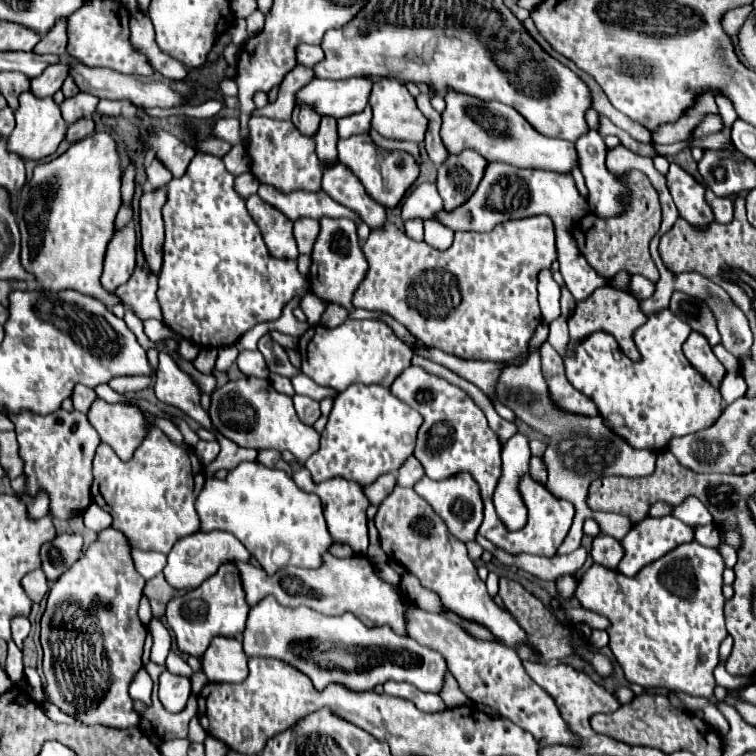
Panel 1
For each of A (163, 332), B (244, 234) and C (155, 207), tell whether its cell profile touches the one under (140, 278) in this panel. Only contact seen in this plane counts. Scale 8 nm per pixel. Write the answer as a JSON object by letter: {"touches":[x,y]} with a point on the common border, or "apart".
{"A":{"touches":[153,318]},"B":{"touches":[157,298]},"C":{"touches":[151,269]}}

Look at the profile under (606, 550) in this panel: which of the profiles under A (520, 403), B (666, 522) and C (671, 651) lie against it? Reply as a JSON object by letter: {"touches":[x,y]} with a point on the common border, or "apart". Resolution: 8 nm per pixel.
{"A":{"touches":[611,536]},"B":{"touches":[623,555]},"C":{"touches":[605,566]}}

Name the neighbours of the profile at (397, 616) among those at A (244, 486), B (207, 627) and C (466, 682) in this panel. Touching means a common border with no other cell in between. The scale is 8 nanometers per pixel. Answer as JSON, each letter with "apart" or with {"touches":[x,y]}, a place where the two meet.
{"A":{"touches":[311,568]},"B":{"touches":[241,584]},"C":{"touches":[406,620]}}

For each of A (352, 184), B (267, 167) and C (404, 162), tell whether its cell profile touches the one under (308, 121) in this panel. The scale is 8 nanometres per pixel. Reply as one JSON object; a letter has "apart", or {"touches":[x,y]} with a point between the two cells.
{"A":"apart","B":{"touches":[299,130]},"C":"apart"}

